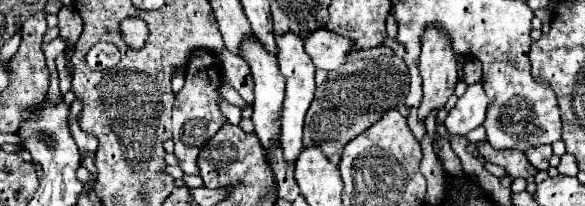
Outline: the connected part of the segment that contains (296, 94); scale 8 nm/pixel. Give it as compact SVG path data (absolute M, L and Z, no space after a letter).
M284 33L284 35L274 35L276 45L278 45L278 65L282 75L286 77L286 97L282 105L282 133L280 133L280 143L284 149L284 159L294 161L296 155L302 151L302 125L304 125L304 115L312 103L316 85L314 85L314 63L304 51L302 37L296 37L296 33Z

